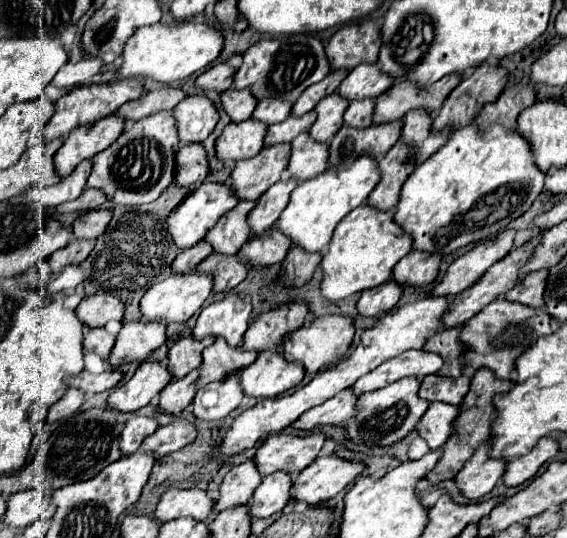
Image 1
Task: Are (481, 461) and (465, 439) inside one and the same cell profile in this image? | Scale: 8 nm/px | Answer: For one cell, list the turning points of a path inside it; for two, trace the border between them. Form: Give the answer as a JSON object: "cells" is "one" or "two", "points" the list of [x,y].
{"cells":"two","points":[[454,479],[457,473],[463,469],[465,463],[475,454],[477,447],[481,443],[491,440]]}

